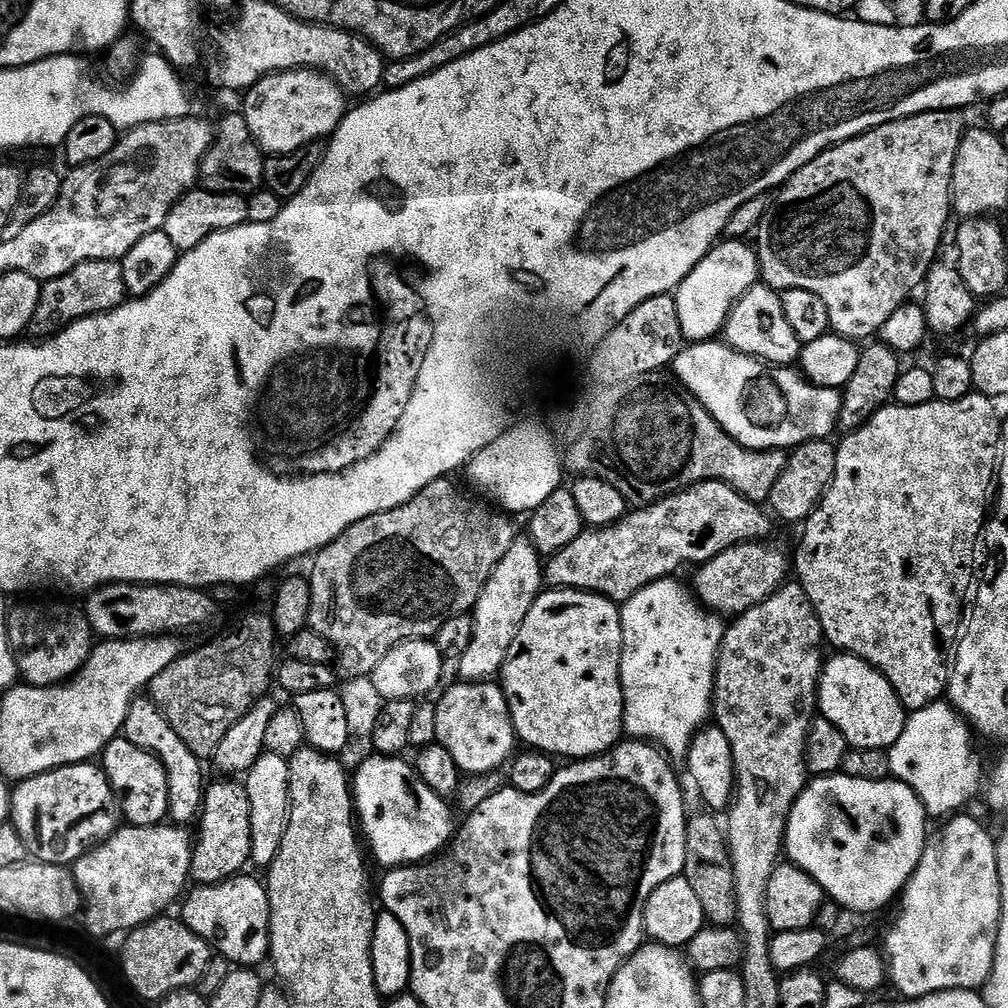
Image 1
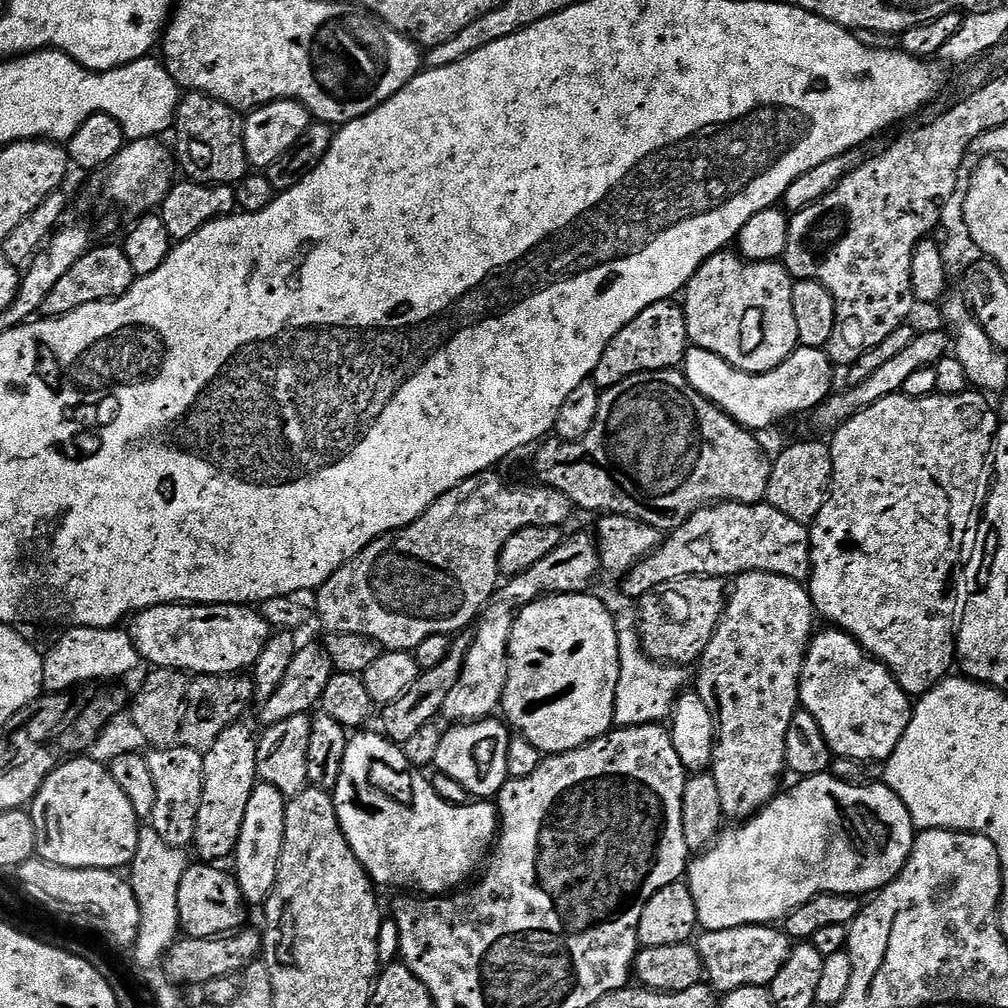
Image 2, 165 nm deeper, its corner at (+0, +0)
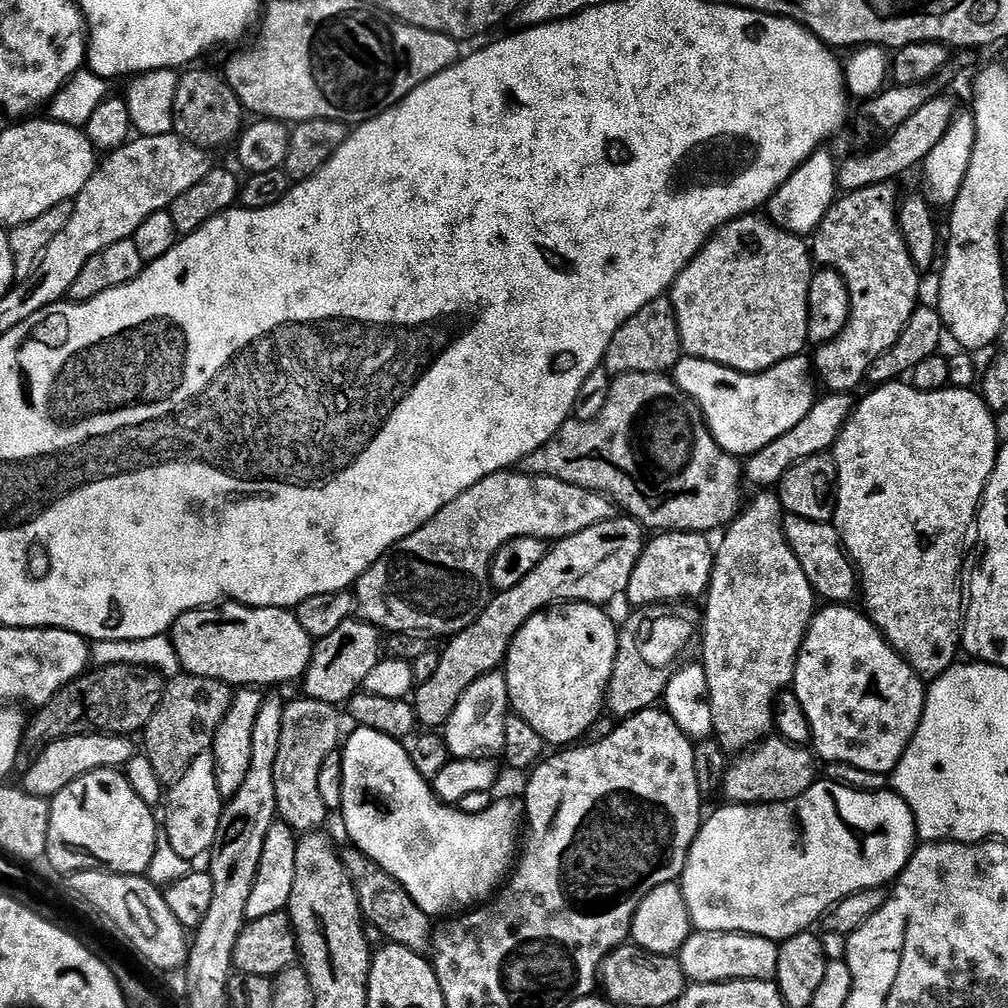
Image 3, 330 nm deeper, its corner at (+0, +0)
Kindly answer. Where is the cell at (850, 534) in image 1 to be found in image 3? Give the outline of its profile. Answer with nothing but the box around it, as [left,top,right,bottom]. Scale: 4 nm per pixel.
[834,382,1002,678]

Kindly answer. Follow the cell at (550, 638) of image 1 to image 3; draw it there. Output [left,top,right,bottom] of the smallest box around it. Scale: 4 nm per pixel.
[507,602,619,745]

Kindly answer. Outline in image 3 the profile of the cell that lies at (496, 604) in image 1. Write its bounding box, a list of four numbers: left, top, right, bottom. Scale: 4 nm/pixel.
[442,670,510,758]

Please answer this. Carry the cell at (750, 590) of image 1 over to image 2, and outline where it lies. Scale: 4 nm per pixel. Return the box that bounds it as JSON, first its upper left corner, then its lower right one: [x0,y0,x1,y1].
[638,576,726,666]

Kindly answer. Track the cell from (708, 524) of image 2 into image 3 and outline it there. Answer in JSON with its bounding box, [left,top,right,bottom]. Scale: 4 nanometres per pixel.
[782,515,858,606]

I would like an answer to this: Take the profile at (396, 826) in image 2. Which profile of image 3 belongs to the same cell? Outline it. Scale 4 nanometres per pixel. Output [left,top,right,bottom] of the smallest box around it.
[339,727,525,918]

